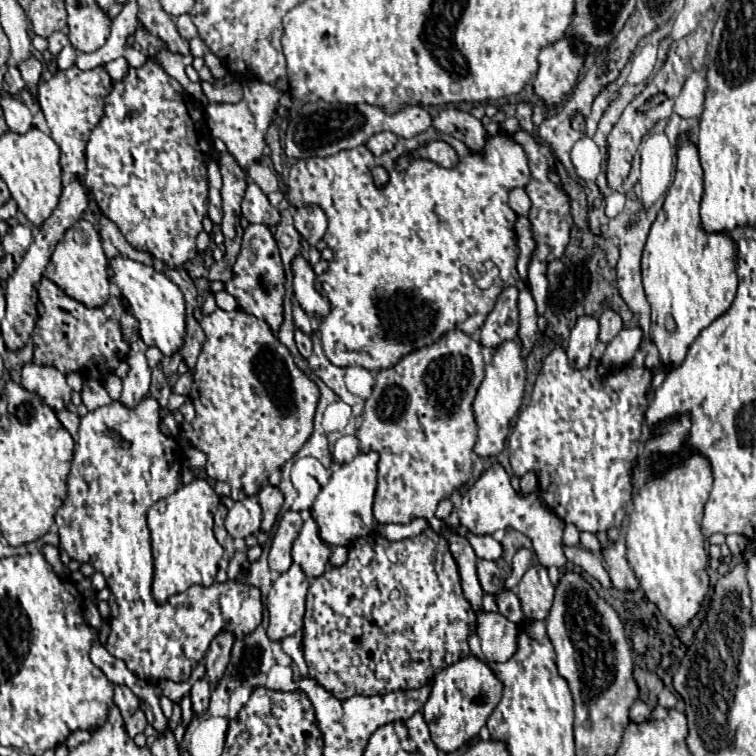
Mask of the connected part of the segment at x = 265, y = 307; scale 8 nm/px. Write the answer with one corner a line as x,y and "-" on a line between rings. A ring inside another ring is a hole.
250,224
244,230
244,242
242,242
242,250
232,266
234,276
224,284
226,292
232,294
238,302
238,308
244,310
246,314
252,314
260,320
264,320
272,332
278,332
282,322
284,322
284,296
286,296
286,272
284,272
284,264
276,246
276,240
270,232
268,226
264,224

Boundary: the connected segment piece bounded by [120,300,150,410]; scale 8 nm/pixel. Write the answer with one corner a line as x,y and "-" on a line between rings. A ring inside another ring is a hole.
122,300
126,306
126,314
124,314
124,334
128,334
128,340
132,342
130,346
130,354
126,358
126,362
130,364
130,372
124,378
124,390
120,396
120,404
134,410
146,396
148,396
148,388
150,388
150,368
146,364
146,344
140,340
138,334
138,326
136,326
136,318
132,318
132,312
128,310
128,302

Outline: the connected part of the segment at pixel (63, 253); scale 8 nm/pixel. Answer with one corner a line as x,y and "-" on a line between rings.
74,224
66,230
64,238
58,242
44,276
58,284
70,298
94,308
102,306
110,296
108,284
108,258
102,250
102,240
92,224

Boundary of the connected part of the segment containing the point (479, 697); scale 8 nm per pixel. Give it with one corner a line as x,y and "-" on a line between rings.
474,654
450,664
440,674
436,674
432,688
430,688
430,698
424,704
422,712
424,712
432,740
436,742
438,750
454,752
462,744
478,736
480,728
486,724
488,716
498,706
500,698
502,698
500,678
488,666
488,662
484,662
482,658

